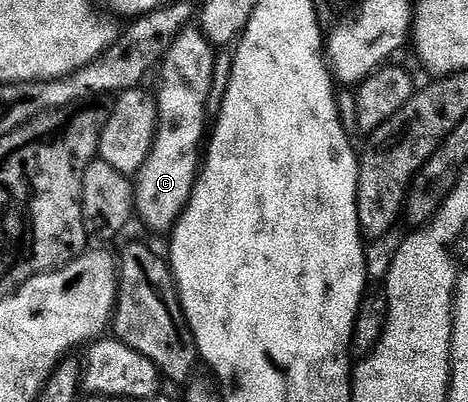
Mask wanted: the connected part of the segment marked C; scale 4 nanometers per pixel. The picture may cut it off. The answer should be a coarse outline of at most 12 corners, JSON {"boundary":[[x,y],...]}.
{"boundary":[[187,27],[160,66],[136,213],[173,234],[204,161],[219,50]]}

